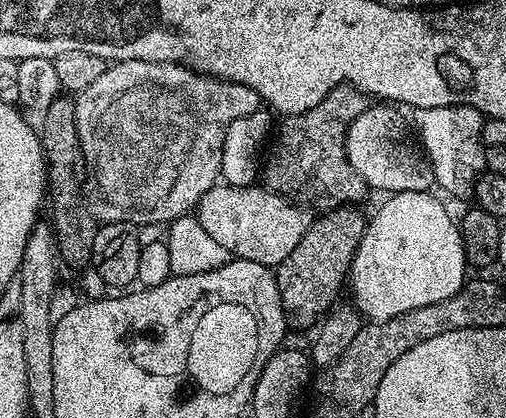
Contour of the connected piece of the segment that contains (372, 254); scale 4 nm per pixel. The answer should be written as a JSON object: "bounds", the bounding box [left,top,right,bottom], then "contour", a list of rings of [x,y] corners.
{"bounds":[347,191,467,321],"contour":[[[400,191],[392,196],[393,203],[385,203],[377,211],[377,219],[370,218],[365,227],[365,235],[357,242],[357,251],[353,255],[353,263],[349,266],[347,276],[348,286],[353,286],[352,306],[366,320],[380,321],[397,317],[399,313],[411,313],[411,309],[423,309],[427,305],[435,305],[435,301],[447,301],[447,297],[455,297],[461,292],[462,287],[467,282],[467,264],[465,262],[465,250],[461,242],[461,228],[454,225],[455,219],[452,219],[447,212],[441,211],[437,203],[433,203],[432,194],[429,191]]]}

